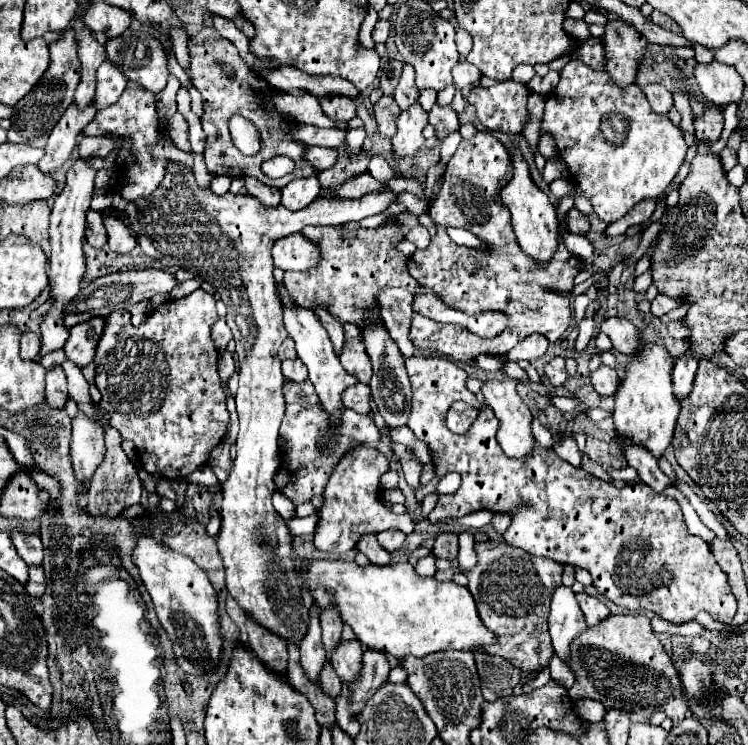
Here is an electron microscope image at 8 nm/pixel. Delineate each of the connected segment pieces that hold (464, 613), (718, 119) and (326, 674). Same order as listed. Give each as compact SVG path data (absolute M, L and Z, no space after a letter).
M309 561L307 585L309 585L309 589L311 589L313 599L317 601L317 605L319 605L321 609L325 609L325 607L329 607L329 605L335 605L335 607L341 611L343 623L347 623L347 625L353 627L353 631L355 631L357 639L361 641L361 645L371 647L371 649L377 649L377 651L383 651L383 653L387 651L387 653L395 655L397 659L403 659L403 657L409 657L409 655L413 655L413 657L425 657L425 655L429 655L429 653L437 653L437 651L445 651L445 649L469 649L469 651L471 651L471 649L479 649L479 647L483 647L483 645L497 643L497 635L495 635L493 631L489 631L489 629L483 625L483 621L479 619L479 613L477 613L477 607L475 607L475 599L473 599L473 595L469 593L467 587L457 585L455 581L437 581L435 577L421 577L421 575L415 573L415 569L413 569L409 563L391 563L391 565L385 565L385 567L379 567L379 565L359 567L359 565L355 565L353 561L351 561L351 563L349 563L349 561Z
M707 105L701 117L695 117L695 137L697 141L715 143L723 131L723 109L719 105Z
M329 661L323 663L323 669L321 669L321 677L319 677L319 681L321 681L323 691L329 693L329 697L335 699L335 697L339 695L339 691L341 691L341 679L339 679L339 675L335 673L335 669L331 667Z

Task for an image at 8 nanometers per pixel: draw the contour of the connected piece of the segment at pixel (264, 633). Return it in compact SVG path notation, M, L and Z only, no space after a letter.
M247 615L245 619L245 629L247 629L247 637L249 637L249 645L255 651L255 655L273 671L285 673L287 671L287 647L283 643L283 639L261 627L255 619L251 619Z

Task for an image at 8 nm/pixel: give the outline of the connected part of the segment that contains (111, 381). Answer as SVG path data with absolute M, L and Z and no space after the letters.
M197 289L177 301L165 301L139 327L131 325L131 315L127 311L113 311L113 315L107 317L95 355L95 385L103 395L101 405L111 415L111 427L117 427L123 439L135 443L139 461L147 473L159 473L167 479L189 477L195 469L207 465L211 451L227 433L229 411L225 407L225 395L217 375L219 353L211 339L211 325L215 321L215 299L203 289Z

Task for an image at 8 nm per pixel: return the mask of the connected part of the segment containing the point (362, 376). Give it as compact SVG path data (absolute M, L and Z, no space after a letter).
M345 323L343 327L345 327L345 347L339 361L349 375L355 375L361 383L369 383L373 367L365 349L365 341L361 339L361 329L351 323Z

